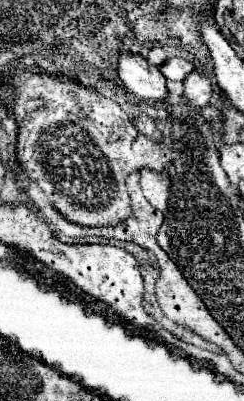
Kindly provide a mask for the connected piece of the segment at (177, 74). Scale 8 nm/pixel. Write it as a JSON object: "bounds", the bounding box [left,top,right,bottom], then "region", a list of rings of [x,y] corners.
{"bounds":[160,57,196,81],"region":[[[180,57],[168,59],[168,61],[160,67],[160,71],[162,71],[162,75],[164,75],[166,79],[180,79],[180,81],[184,81],[184,77],[186,77],[188,73],[192,73],[194,69],[196,69],[196,67],[194,67],[192,61],[180,59]]]}

